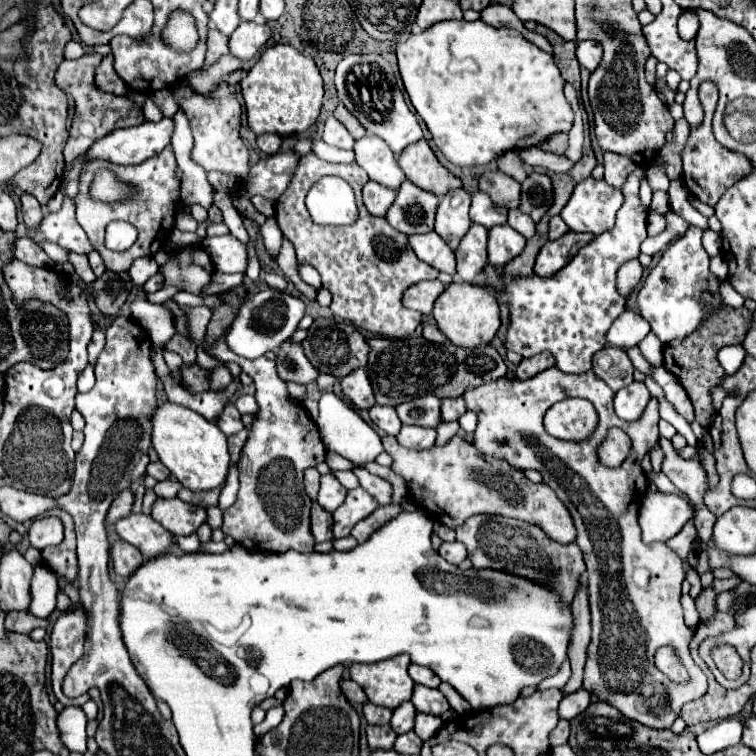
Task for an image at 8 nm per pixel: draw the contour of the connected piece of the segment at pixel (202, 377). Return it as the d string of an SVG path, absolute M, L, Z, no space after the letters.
M196 364L194 366L184 366L182 368L182 386L190 392L204 392L208 390L208 372L200 370Z

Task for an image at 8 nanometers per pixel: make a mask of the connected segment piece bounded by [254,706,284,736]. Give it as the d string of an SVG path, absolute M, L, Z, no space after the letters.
M280 706L280 708L270 708L270 710L266 712L264 722L258 724L258 726L254 726L256 736L264 736L268 730L276 728L276 726L282 722L282 718L284 718L284 708L282 708L282 706Z

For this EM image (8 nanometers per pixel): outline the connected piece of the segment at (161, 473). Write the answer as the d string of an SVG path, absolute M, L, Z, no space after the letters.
M156 462L156 464L148 464L146 474L148 474L148 476L152 476L152 478L156 478L156 480L168 480L170 470L168 470L162 462Z

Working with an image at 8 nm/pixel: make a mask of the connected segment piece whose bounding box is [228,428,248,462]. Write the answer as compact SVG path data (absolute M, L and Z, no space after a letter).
M244 428L244 430L240 430L238 434L228 436L228 448L230 448L232 462L236 462L236 460L238 460L238 456L240 456L240 452L242 452L242 446L244 446L246 438L248 438L248 430L246 430L246 428Z

